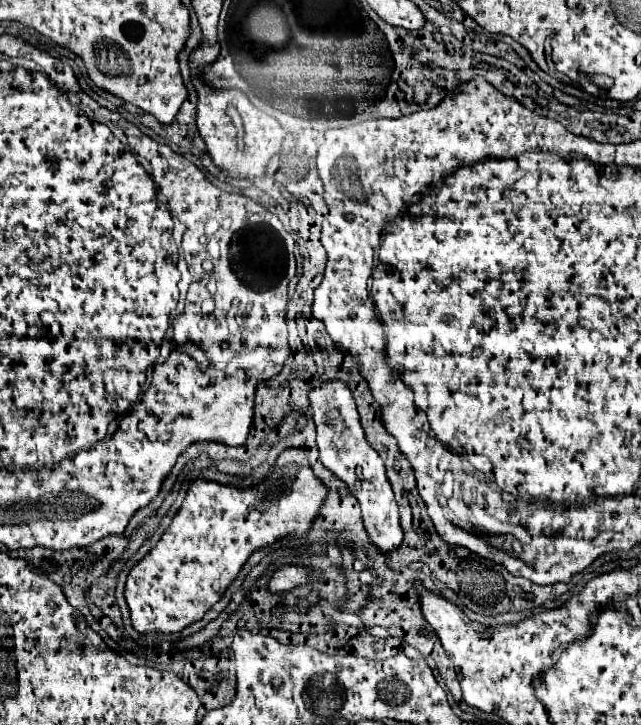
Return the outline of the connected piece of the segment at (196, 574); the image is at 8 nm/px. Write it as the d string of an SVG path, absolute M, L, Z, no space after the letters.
M299 449L285 451L283 457L279 457L279 473L273 473L273 477L279 477L281 473L295 473L295 479L291 481L293 491L275 499L267 495L255 495L253 491L257 489L241 491L229 485L207 485L207 481L195 481L195 485L189 487L183 507L173 517L161 541L131 569L127 577L125 599L131 611L131 623L141 635L153 631L177 633L187 625L199 621L221 599L221 595L233 583L239 569L253 551L275 543L283 535L291 535L291 529L305 529L303 535L311 531L313 519L319 515L319 507L325 501L327 489L313 475L309 463L305 461Z

